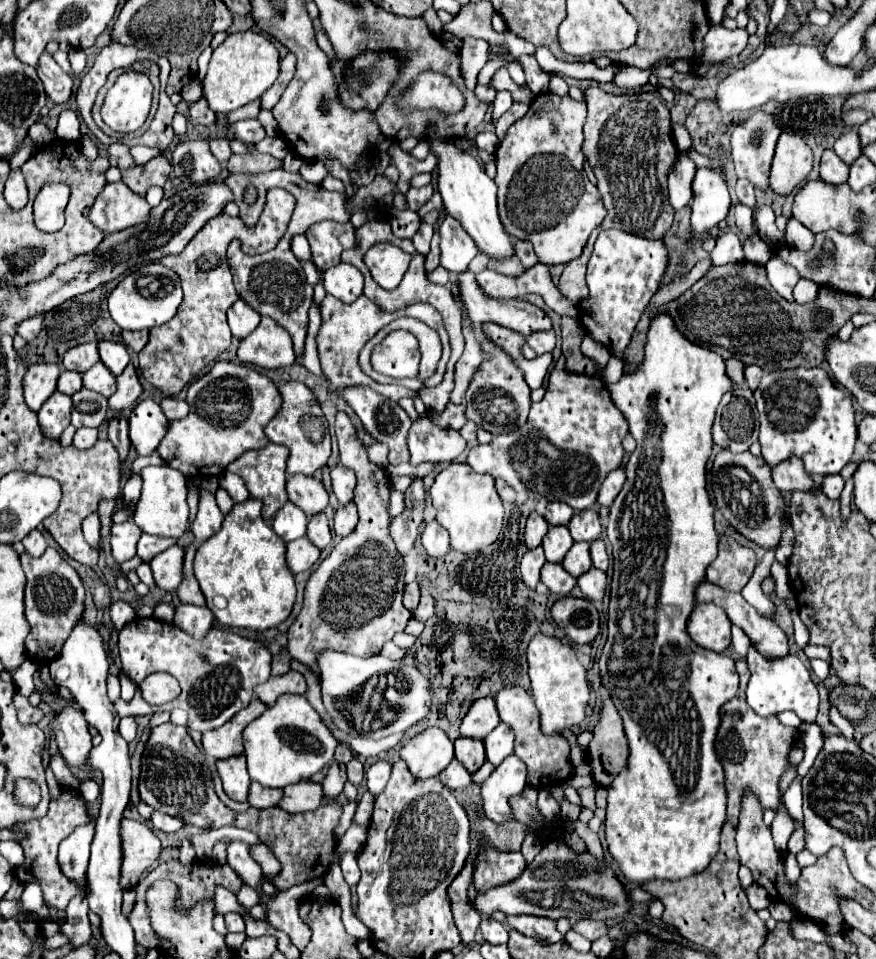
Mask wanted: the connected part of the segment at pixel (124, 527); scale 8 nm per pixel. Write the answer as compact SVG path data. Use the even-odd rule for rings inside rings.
M127 520L123 524L113 524L111 550L113 550L115 562L123 564L125 560L131 560L135 556L135 546L139 536L141 536L141 528L133 520Z

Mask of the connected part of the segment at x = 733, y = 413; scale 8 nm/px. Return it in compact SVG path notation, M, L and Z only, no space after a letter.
M731 388L719 408L713 422L713 442L731 452L745 452L759 434L759 412L755 408L753 392L743 388Z

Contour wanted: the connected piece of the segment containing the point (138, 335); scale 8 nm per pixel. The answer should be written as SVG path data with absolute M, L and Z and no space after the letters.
M125 330L121 336L123 336L123 342L125 342L129 348L133 348L135 352L139 352L139 350L147 344L149 332L147 332L147 330L143 330L143 332L127 332L127 330Z

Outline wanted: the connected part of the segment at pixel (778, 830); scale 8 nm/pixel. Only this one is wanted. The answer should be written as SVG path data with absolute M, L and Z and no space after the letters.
M781 804L777 816L775 816L773 824L771 824L771 830L773 830L775 844L777 844L777 846L783 846L783 852L787 852L785 848L787 848L787 842L789 842L793 830L795 830L795 826L791 824L791 818L789 818L789 814L787 814L787 810L785 810L783 804Z

